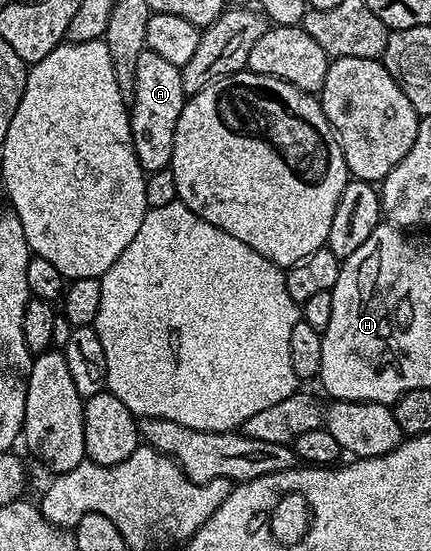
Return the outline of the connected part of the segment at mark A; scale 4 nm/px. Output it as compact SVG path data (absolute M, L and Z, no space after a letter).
M145 48L135 66L135 97L129 111L129 122L135 155L146 174L169 168L173 158L175 123L179 123L179 115L186 100L181 66L170 63L168 59L163 59L163 55L155 55L155 51Z

